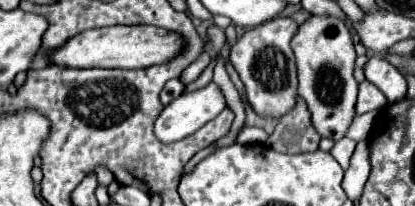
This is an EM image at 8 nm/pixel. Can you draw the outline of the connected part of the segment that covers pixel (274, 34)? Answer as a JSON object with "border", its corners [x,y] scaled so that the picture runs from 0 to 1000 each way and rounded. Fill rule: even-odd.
{"border":[[[692,78],[658,87],[590,155],[557,243],[557,301],[590,417],[595,495],[629,573],[677,573],[716,505],[716,320],[696,223],[716,136],[716,107]]]}

